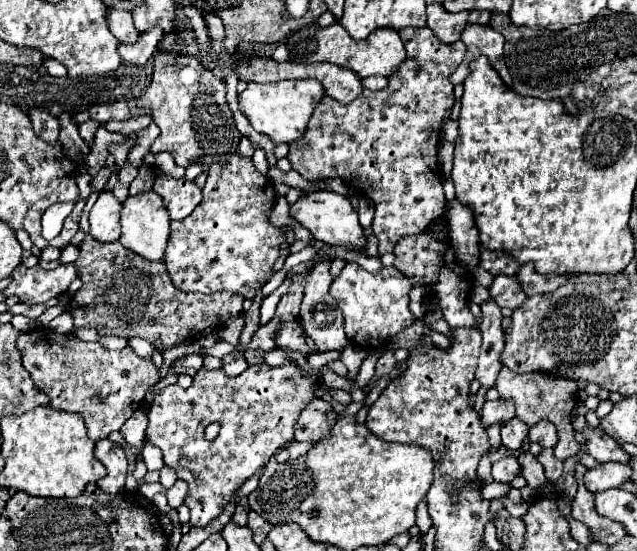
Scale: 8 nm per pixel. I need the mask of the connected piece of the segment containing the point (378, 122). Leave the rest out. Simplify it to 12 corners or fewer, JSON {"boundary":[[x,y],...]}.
{"boundary":[[404,28],[382,90],[324,96],[288,160],[376,202],[378,252],[446,212],[464,44]]}

